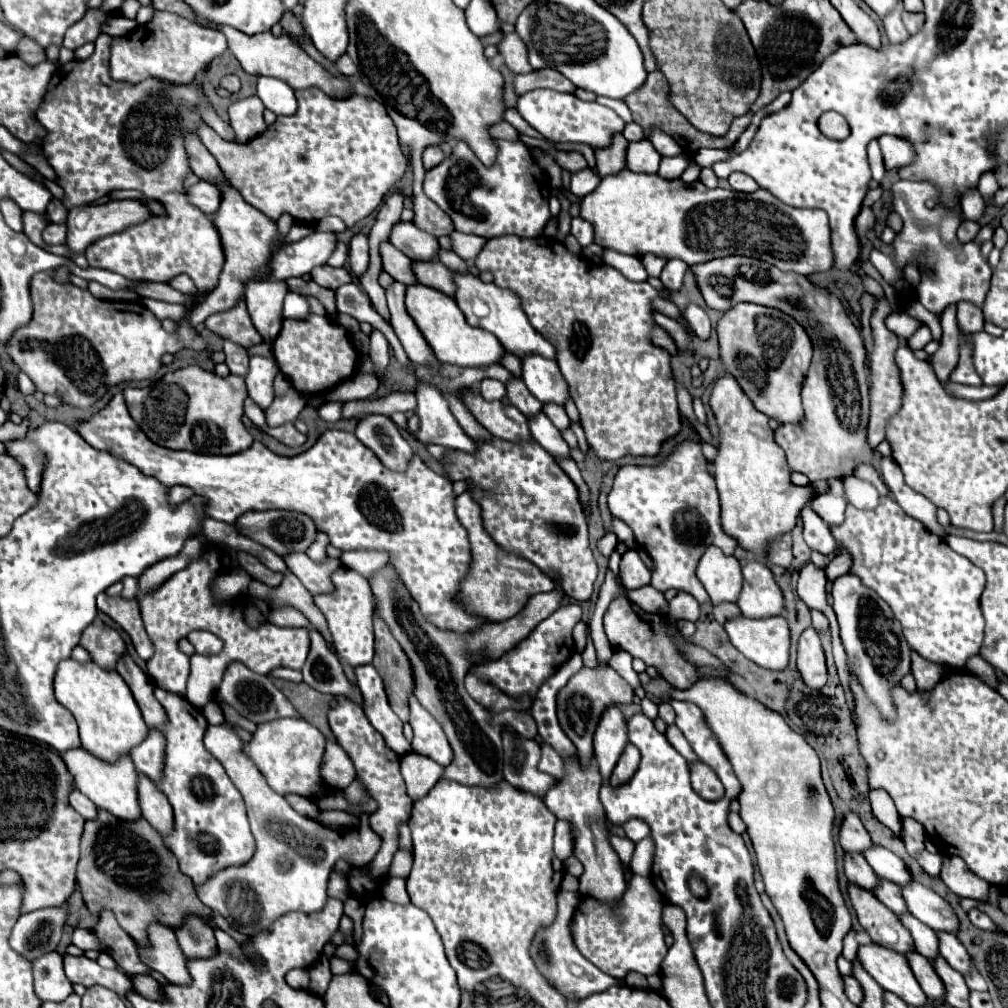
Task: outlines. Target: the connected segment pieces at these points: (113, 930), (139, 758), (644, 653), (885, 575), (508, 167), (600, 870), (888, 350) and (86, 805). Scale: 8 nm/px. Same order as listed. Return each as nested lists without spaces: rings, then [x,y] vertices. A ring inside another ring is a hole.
[[[104,911],[100,915],[98,925],[94,927],[94,933],[100,937],[100,951],[108,953],[124,969],[126,975],[130,977],[140,973],[150,975],[152,969],[146,963],[142,963],[136,941],[118,925],[114,913]]]
[[[150,729],[148,737],[132,749],[130,753],[134,767],[148,775],[154,783],[160,783],[160,775],[164,775],[164,733]]]
[[[620,595],[618,599],[614,599],[604,615],[604,631],[612,643],[612,647],[616,651],[624,649],[628,651],[632,657],[642,659],[646,665],[654,665],[660,675],[670,681],[676,689],[686,689],[692,683],[696,683],[698,675],[694,665],[690,665],[688,661],[684,661],[678,653],[678,647],[672,643],[672,639],[668,637],[666,629],[664,629],[664,617],[658,613],[646,613],[642,611],[636,603],[628,601],[624,595]]]
[[[880,497],[880,505],[872,511],[846,507],[844,523],[830,527],[836,543],[850,553],[850,573],[858,575],[860,581],[874,589],[894,611],[894,617],[902,623],[904,637],[918,655],[932,663],[950,667],[964,667],[968,657],[976,655],[984,639],[984,617],[980,611],[980,595],[984,591],[984,571],[970,559],[952,551],[948,543],[932,535],[918,519],[904,513],[904,509],[892,497]]]
[[[500,139],[500,153],[496,157],[496,163],[492,167],[482,165],[480,159],[472,153],[472,149],[466,143],[456,143],[454,151],[450,157],[446,157],[440,165],[432,167],[426,171],[424,177],[424,193],[442,209],[446,211],[452,221],[456,231],[460,233],[472,233],[472,235],[482,235],[486,239],[498,237],[498,235],[520,235],[520,237],[540,237],[548,219],[550,219],[550,209],[548,209],[548,197],[550,197],[550,181],[548,175],[532,161],[528,147],[522,141],[506,141]]]
[[[580,763],[564,765],[564,767],[566,767],[566,777],[562,781],[558,781],[558,785],[554,785],[544,795],[544,803],[558,819],[570,821],[576,829],[574,855],[584,865],[580,893],[586,897],[594,897],[596,901],[600,901],[608,907],[618,907],[618,903],[626,891],[626,879],[624,879],[622,861],[608,843],[608,831],[604,825],[604,807],[598,799],[598,791],[602,787],[602,777],[594,763],[588,769],[582,769]]]
[[[878,299],[876,303],[876,311],[870,319],[872,323],[872,333],[874,333],[874,351],[872,351],[872,363],[870,363],[870,423],[868,423],[868,443],[872,447],[876,447],[882,439],[884,439],[884,431],[888,427],[888,419],[892,419],[892,415],[896,415],[896,411],[900,411],[900,401],[904,395],[904,387],[902,387],[902,377],[900,377],[900,369],[896,365],[896,349],[900,347],[898,337],[886,329],[884,325],[884,317],[890,315],[890,303]]]
[[[76,789],[70,793],[70,805],[72,805],[86,821],[96,819],[96,815],[98,815],[98,807],[96,807],[86,795],[82,795],[82,793],[76,791]]]

